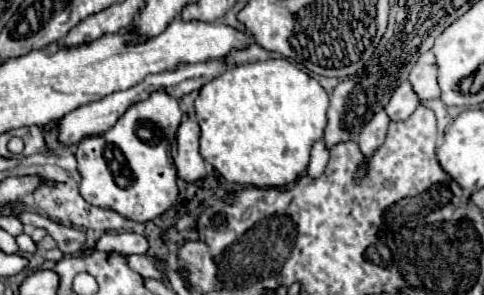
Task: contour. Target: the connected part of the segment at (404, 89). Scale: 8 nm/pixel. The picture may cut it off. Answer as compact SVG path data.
M403 82L403 86L399 86L395 90L391 102L385 106L385 112L391 118L391 122L401 122L401 120L407 120L419 104L421 104L419 98L415 98L415 94L411 94L411 86L407 86L407 82Z

